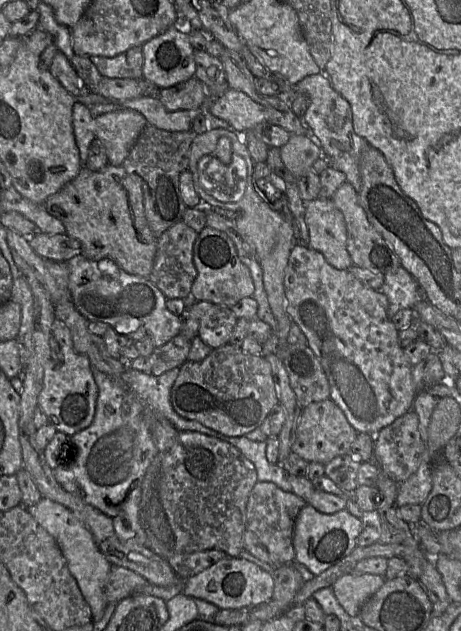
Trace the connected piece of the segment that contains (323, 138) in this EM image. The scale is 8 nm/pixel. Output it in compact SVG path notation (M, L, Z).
M325 73L308 76L293 87L296 95L303 94L309 100L302 121L308 128L308 133L321 147L322 157L328 160L331 167L344 172L346 181L354 187L355 191L360 192L362 187L360 157L371 145L355 133L350 103L334 89Z

